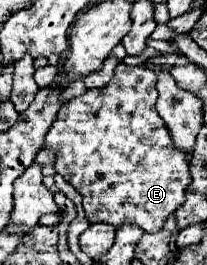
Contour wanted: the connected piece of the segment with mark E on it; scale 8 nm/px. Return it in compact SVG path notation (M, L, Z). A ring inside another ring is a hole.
M120 64L112 82L102 90L88 90L64 104L46 134L46 148L56 152L56 174L72 184L84 198L84 212L90 224L106 222L112 226L136 224L144 232L158 232L164 220L184 204L184 192L190 184L188 156L176 150L164 120L156 112L156 74L146 66Z

